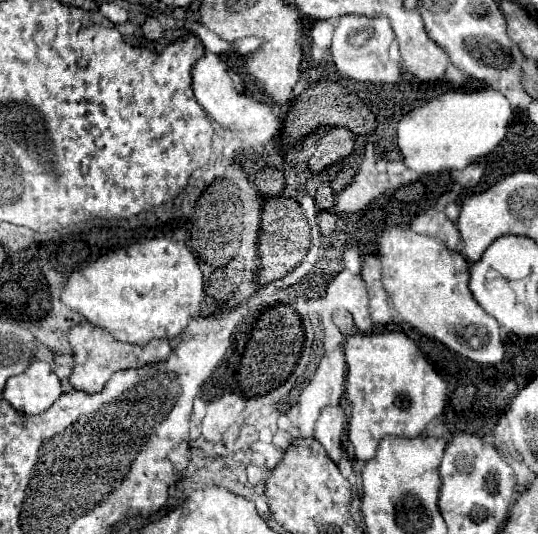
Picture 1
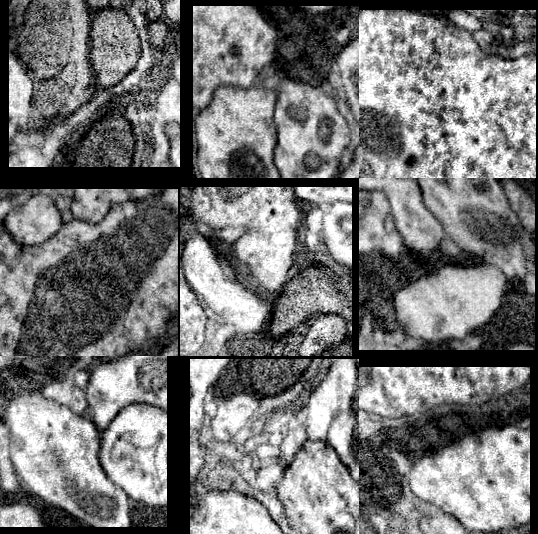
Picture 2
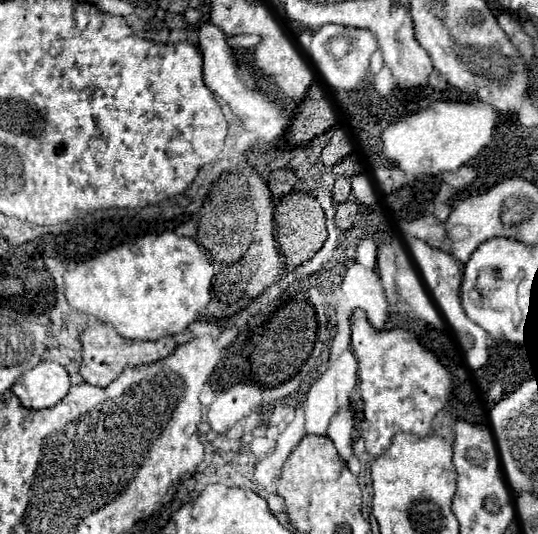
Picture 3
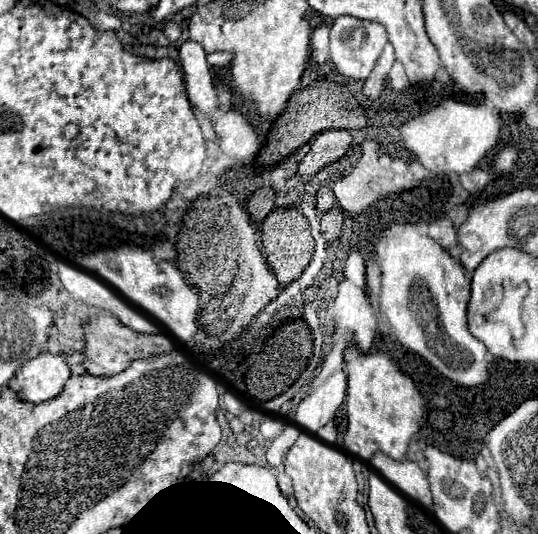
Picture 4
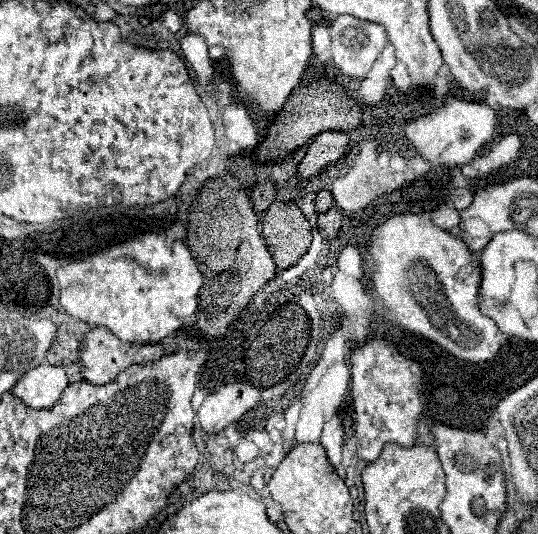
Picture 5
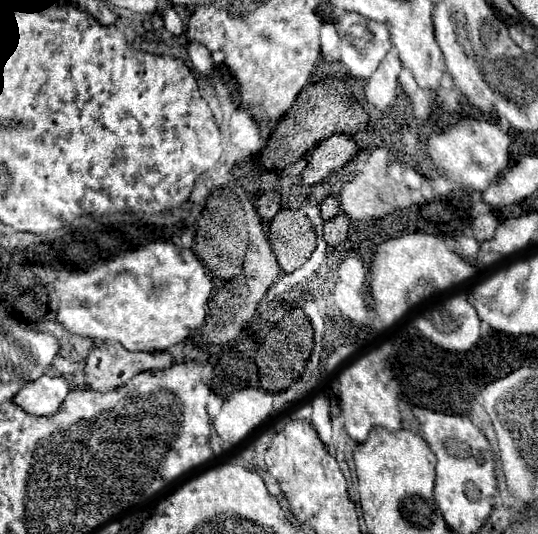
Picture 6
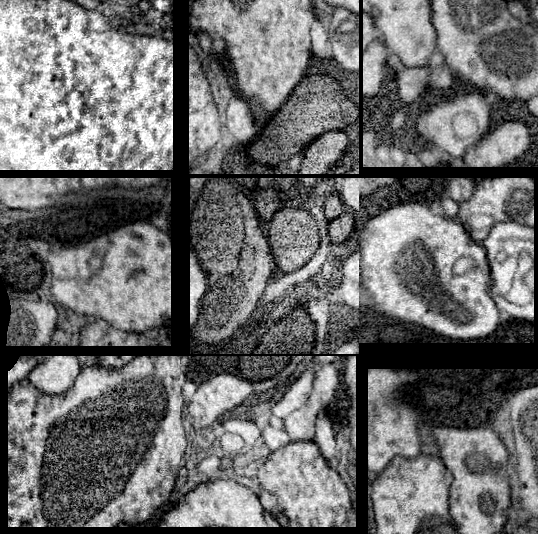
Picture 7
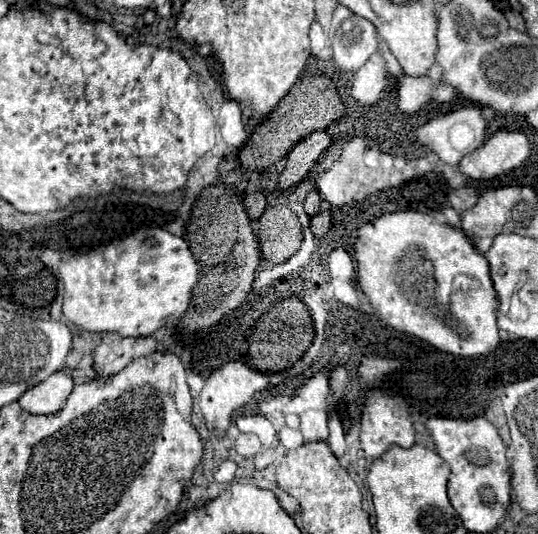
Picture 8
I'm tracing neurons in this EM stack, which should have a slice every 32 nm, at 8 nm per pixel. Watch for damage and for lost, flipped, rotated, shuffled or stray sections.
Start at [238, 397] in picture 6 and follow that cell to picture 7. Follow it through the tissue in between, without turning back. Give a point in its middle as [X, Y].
[228, 391]

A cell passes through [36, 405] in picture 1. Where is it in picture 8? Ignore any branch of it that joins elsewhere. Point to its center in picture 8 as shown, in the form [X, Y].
[49, 398]

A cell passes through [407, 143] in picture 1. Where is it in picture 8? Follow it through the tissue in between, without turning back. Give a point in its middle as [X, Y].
[450, 136]

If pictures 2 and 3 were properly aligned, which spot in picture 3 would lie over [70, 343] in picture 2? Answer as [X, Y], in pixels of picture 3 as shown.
[78, 507]

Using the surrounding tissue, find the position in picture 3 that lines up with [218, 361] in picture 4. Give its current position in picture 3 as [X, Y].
[226, 336]

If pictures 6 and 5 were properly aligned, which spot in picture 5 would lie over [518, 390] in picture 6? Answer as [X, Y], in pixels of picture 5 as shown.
[533, 399]

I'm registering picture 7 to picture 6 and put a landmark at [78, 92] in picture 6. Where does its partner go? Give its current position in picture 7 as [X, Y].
[64, 78]

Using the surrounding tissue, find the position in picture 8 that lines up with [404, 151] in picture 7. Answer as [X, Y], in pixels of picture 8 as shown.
[394, 157]

